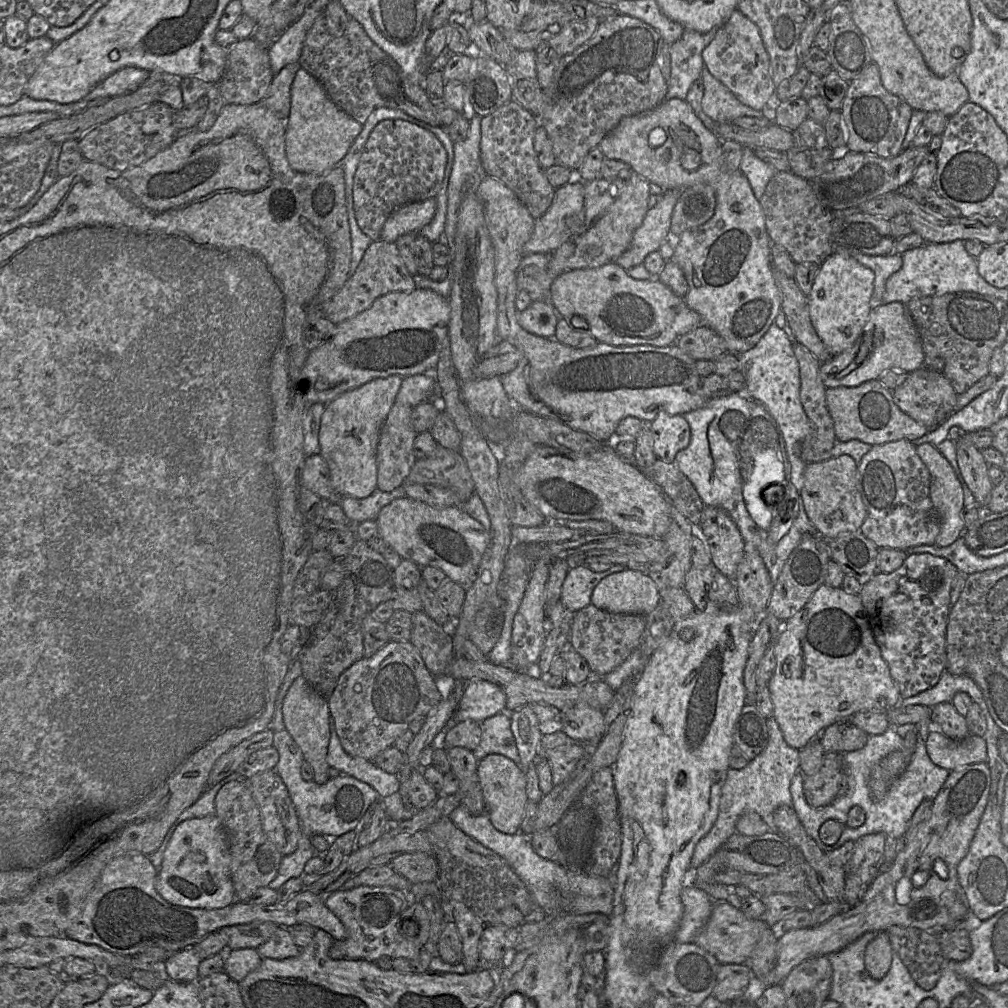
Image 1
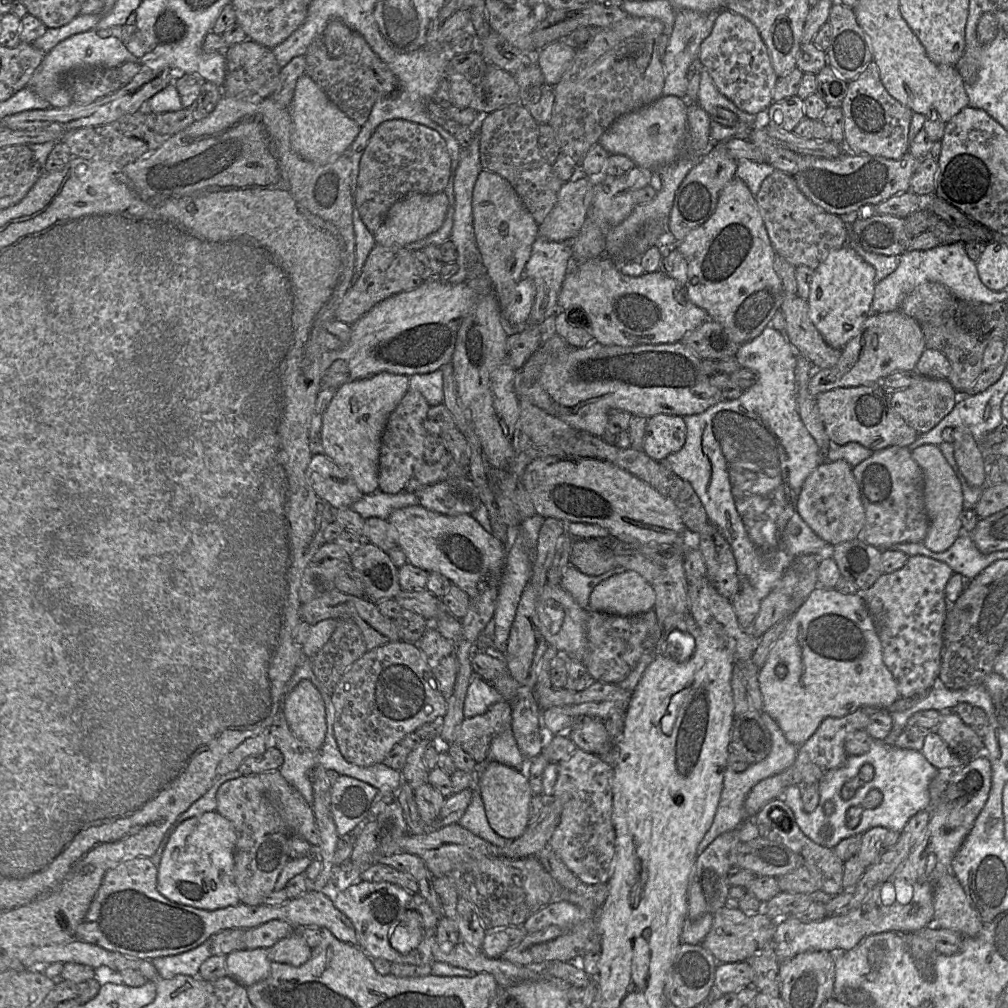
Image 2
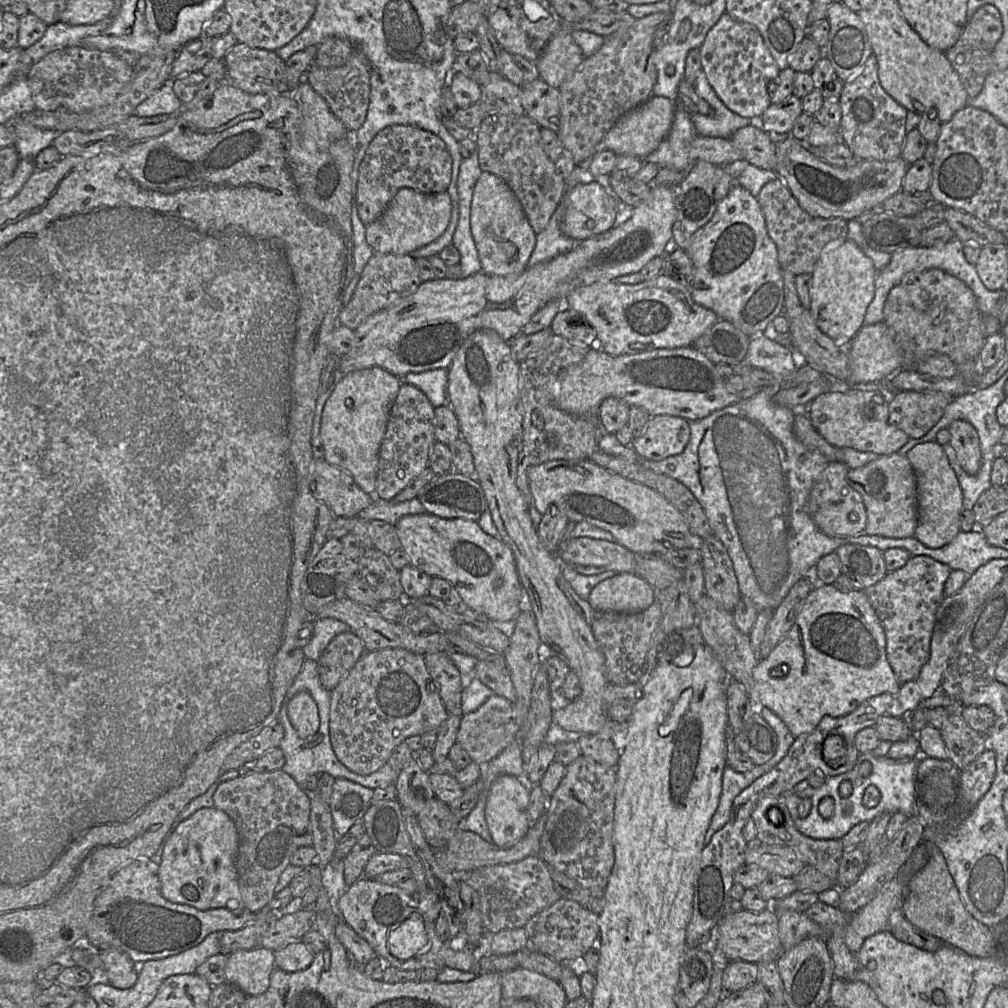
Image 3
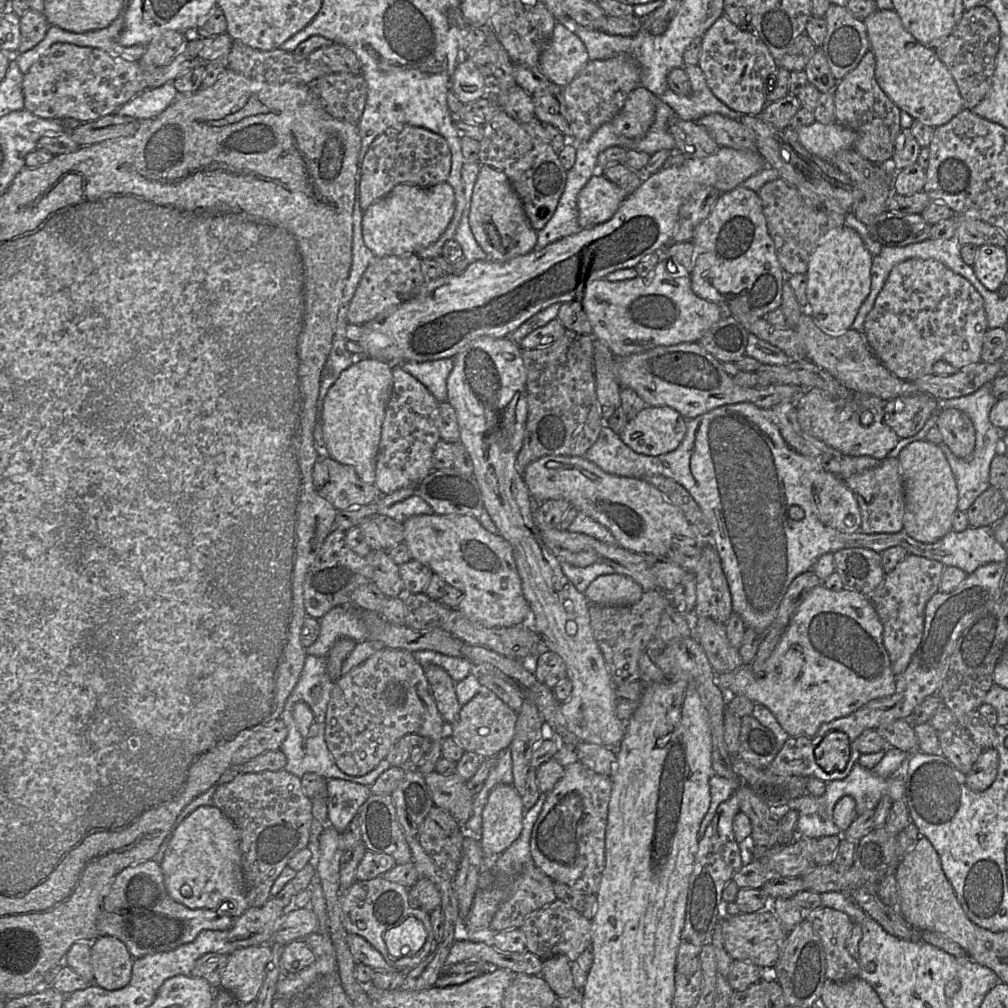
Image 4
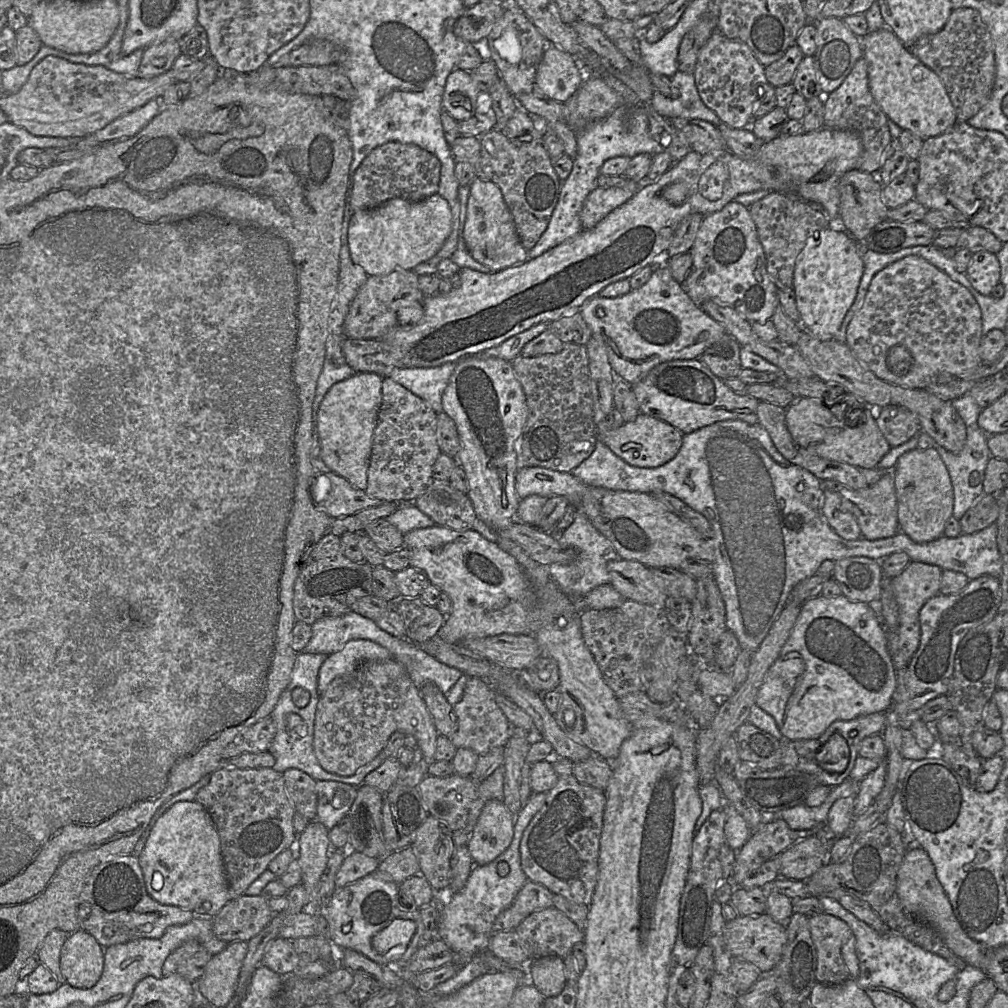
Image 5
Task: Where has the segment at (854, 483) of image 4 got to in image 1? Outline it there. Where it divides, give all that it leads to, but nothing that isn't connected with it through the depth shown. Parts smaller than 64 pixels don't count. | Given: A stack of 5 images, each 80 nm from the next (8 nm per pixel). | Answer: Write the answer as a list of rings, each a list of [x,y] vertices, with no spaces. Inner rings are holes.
[[[902,439],[872,446],[857,463],[857,489],[865,509],[860,533],[878,549],[906,551],[919,545],[935,544],[940,532],[940,519],[930,498],[930,486],[930,472],[911,441]]]

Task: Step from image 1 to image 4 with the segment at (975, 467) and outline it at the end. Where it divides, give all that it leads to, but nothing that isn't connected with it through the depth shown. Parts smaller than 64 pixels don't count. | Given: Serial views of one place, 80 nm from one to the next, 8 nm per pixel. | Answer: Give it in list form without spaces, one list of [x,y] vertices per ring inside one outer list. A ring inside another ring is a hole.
[[[956,408],[943,409],[937,420],[944,443],[959,458],[972,455],[976,445],[976,431],[970,417]]]

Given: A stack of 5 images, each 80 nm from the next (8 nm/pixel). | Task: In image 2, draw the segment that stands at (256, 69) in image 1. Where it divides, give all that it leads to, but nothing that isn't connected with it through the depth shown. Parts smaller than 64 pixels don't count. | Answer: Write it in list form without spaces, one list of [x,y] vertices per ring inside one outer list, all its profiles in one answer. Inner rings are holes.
[[[246,39],[226,49],[226,76],[220,87],[223,95],[247,101],[261,101],[271,97],[279,84],[281,67],[273,50],[253,40]]]

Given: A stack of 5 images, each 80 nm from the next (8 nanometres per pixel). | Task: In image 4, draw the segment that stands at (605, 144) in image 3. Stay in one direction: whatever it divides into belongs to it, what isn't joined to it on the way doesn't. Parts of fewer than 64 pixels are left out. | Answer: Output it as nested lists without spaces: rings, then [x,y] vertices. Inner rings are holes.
[[[644,86],[635,88],[628,96],[624,107],[611,121],[615,133],[629,139],[643,137],[655,120],[659,97]]]

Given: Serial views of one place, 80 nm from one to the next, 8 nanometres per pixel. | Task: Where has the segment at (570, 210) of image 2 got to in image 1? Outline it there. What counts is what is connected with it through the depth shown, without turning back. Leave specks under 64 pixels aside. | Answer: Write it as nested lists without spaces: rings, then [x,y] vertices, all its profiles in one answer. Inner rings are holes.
[[[583,181],[566,183],[555,189],[550,207],[535,220],[533,234],[523,247],[524,255],[552,254],[557,250],[573,235],[566,224],[566,218],[577,217],[578,227],[583,225],[584,184]]]

